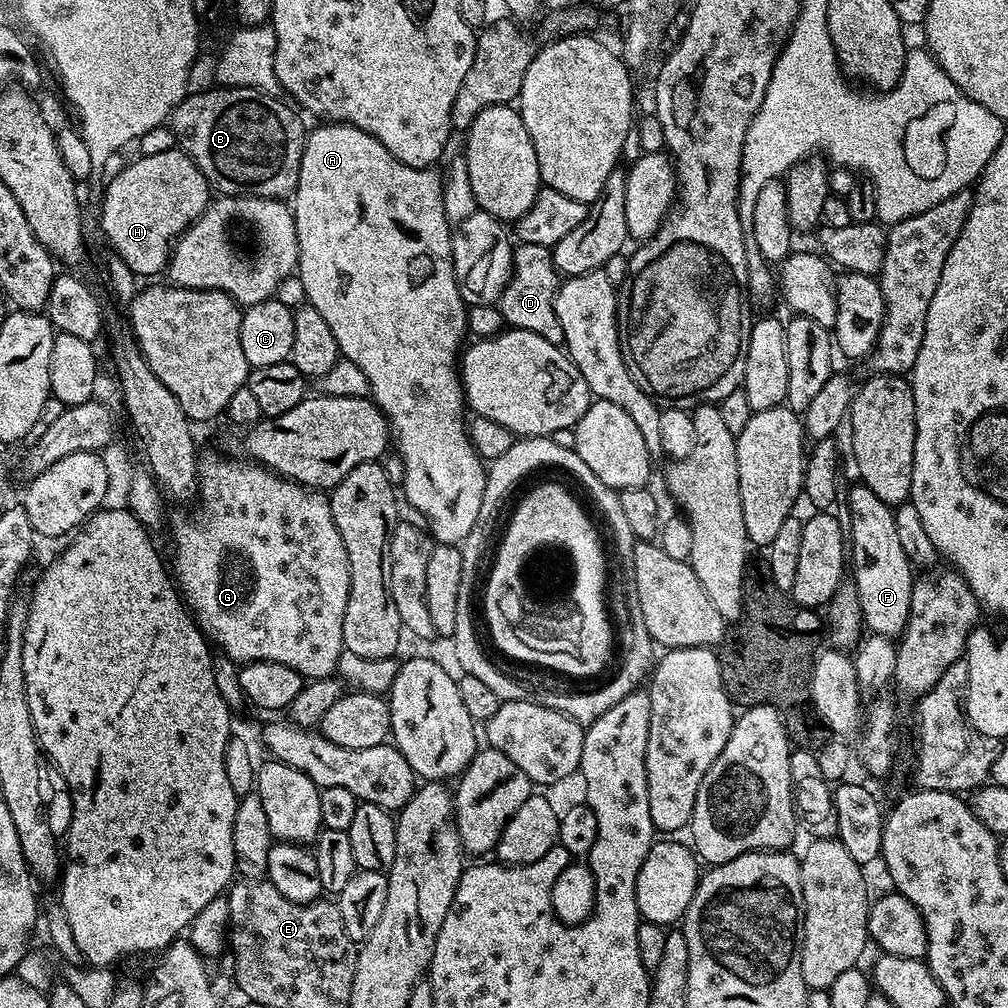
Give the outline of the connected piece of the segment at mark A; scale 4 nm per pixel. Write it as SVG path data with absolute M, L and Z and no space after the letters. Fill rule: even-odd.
M343 122L321 124L324 124L321 128L316 128L313 132L311 129L307 133L302 150L302 162L298 170L298 186L290 204L298 242L296 272L304 287L304 299L314 306L314 310L318 310L318 314L322 314L326 326L330 326L330 331L340 347L341 357L354 362L354 366L358 366L358 370L366 374L371 399L388 419L394 452L396 448L401 462L404 463L403 499L405 496L409 506L417 508L428 519L426 528L436 544L459 545L460 541L466 538L466 534L470 534L474 522L478 522L482 510L482 494L488 477L485 461L481 460L468 437L468 425L466 415L464 416L466 401L461 374L458 371L458 357L462 352L460 343L468 332L468 308L458 290L452 265L452 228L442 210L444 182L441 173L436 173L435 167L415 168L398 162L398 158L394 158L394 154L390 154L390 150L386 150L386 146L378 142L378 138L374 138L369 132L358 130L353 124Z

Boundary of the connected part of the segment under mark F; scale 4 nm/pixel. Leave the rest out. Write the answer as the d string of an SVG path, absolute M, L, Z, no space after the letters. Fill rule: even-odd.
M863 482L848 492L848 508L852 513L846 520L846 536L850 541L850 580L856 585L860 617L864 620L865 629L873 636L899 637L906 626L906 618L910 614L910 594L914 569L912 563L906 558L906 550L902 550L896 527L894 527L894 510L874 490L870 490Z

